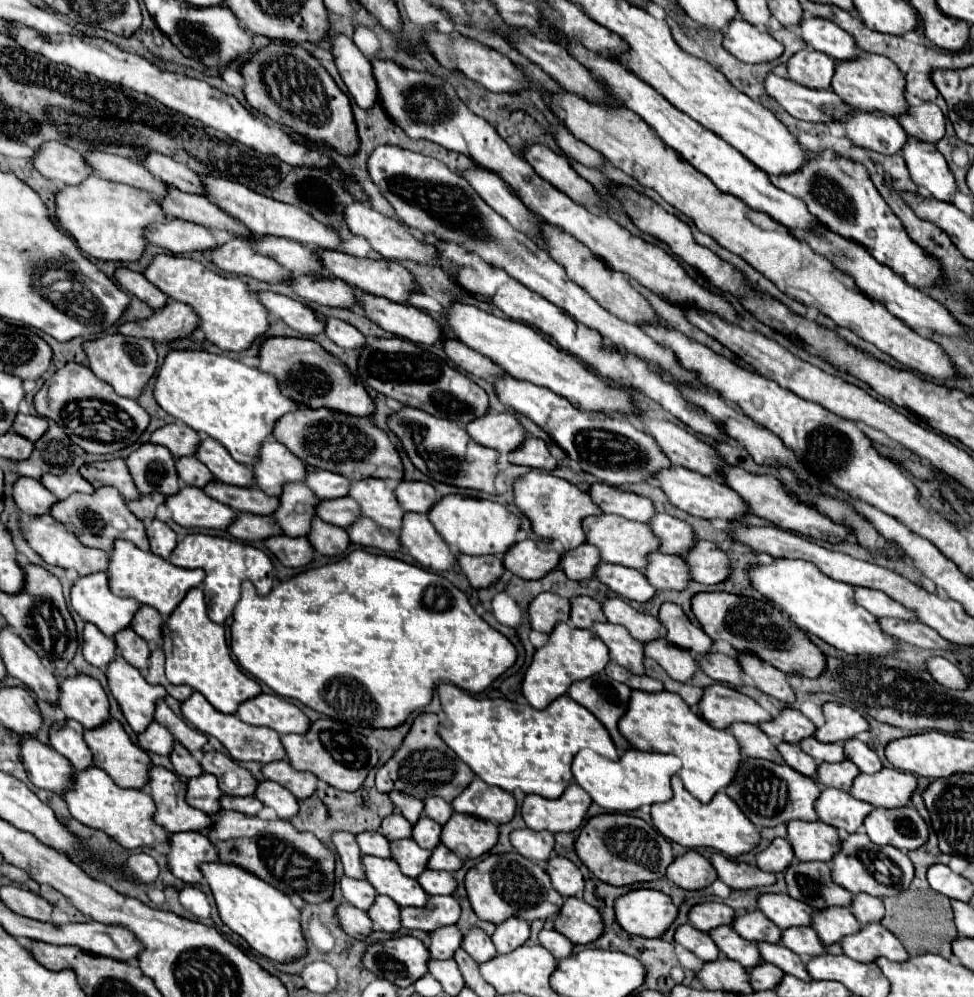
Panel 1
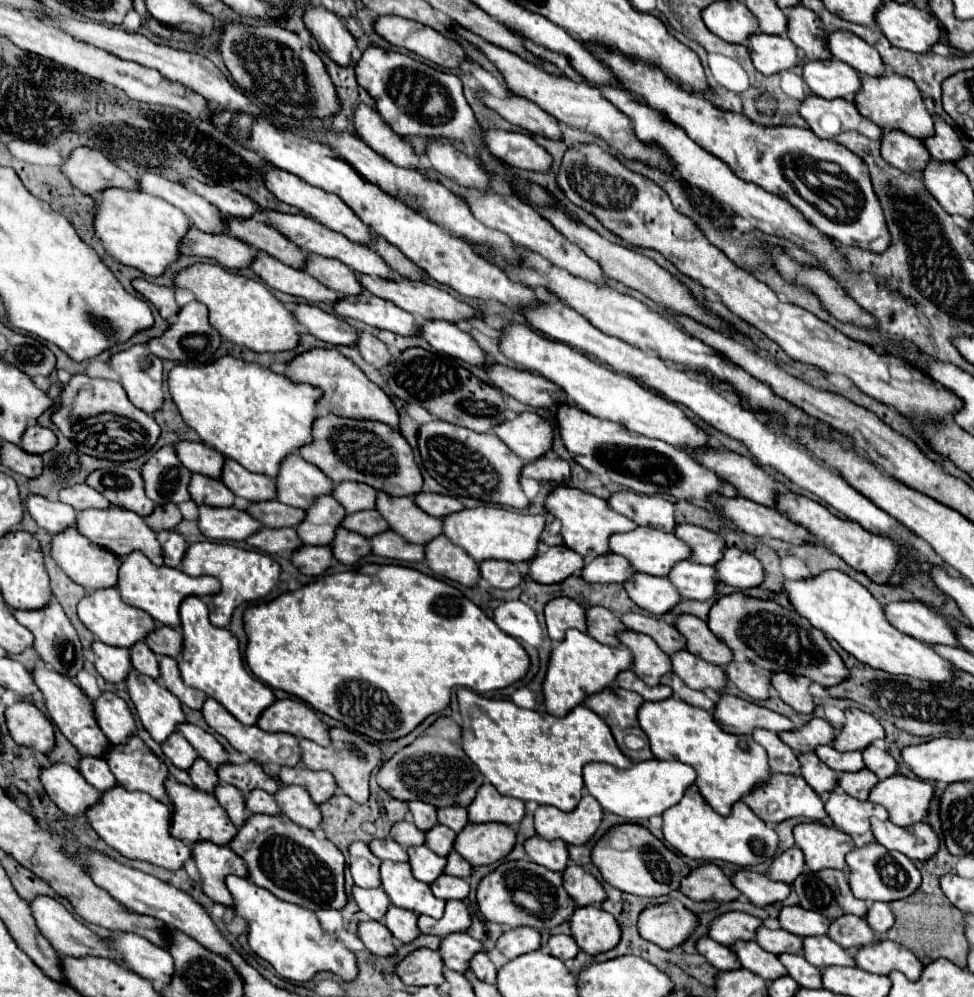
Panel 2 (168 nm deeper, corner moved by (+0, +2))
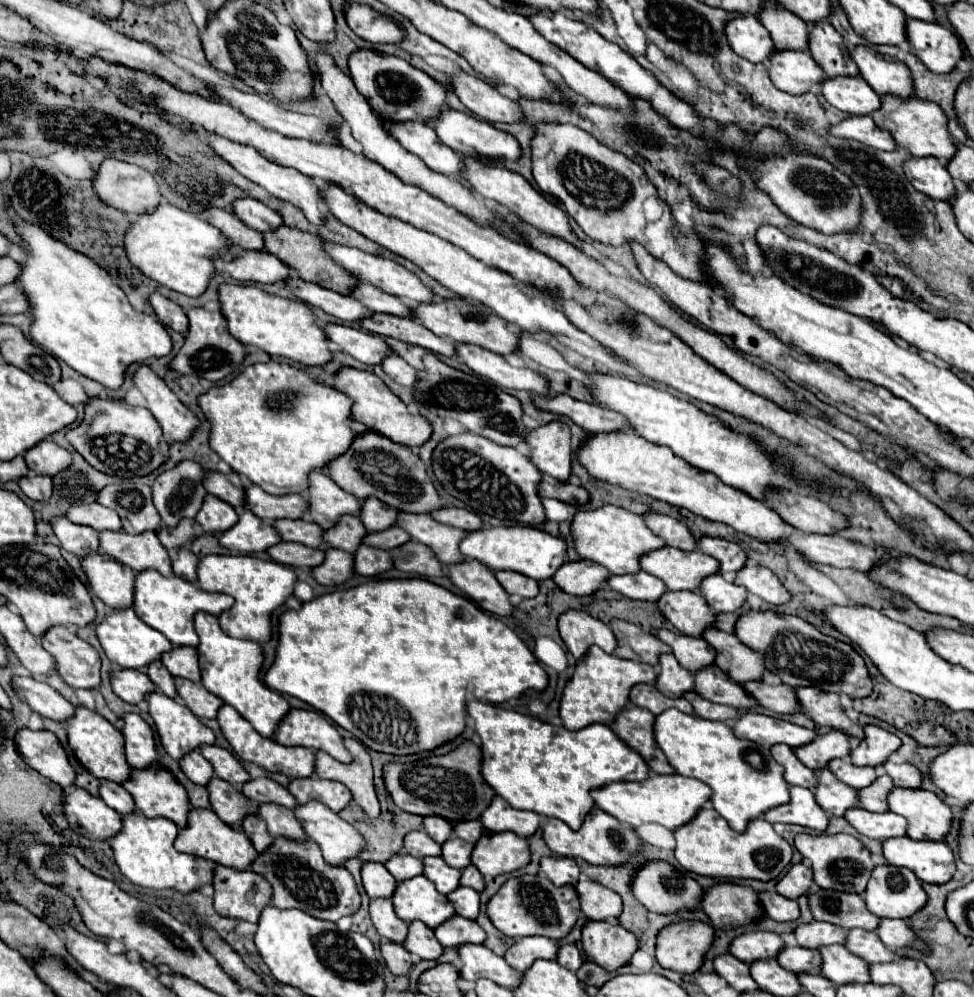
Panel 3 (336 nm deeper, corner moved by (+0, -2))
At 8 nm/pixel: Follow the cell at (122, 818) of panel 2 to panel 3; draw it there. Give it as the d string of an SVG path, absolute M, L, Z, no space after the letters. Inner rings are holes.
M135 811L129 817L123 817L123 829L117 837L109 839L115 861L121 869L121 873L135 885L147 887L147 889L173 889L177 893L193 893L203 885L213 883L213 865L201 857L177 853L173 849L173 841L179 833L179 827L173 825L173 821L157 817L157 819L145 819L143 813Z

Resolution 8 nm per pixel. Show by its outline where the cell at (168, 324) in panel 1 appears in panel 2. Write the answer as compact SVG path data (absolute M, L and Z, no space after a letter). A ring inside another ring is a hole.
M191 301L177 313L175 321L169 325L169 329L161 337L147 341L147 347L151 353L155 353L161 359L179 359L187 365L199 365L199 363L207 363L211 359L211 355L215 353L219 343L221 343L219 333L207 321L207 307L199 301Z

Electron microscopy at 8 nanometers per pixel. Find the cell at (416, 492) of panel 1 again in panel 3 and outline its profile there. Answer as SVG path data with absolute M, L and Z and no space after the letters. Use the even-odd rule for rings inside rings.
M445 507L441 511L433 511L431 517L443 525L459 527L465 531L479 531L483 527L483 521L479 515L475 515L467 509L457 509L457 507Z

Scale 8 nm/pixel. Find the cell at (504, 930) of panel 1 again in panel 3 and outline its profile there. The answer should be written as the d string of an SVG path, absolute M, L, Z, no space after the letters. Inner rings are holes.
M523 937L513 947L509 947L509 951L505 953L505 961L513 969L525 973L535 959L557 959L559 947L561 943L549 937Z

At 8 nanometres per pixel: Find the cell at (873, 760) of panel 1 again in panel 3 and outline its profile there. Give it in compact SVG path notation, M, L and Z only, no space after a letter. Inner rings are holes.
M887 761L883 765L883 771L893 777L893 783L897 787L907 787L907 789L921 789L923 783L923 773L915 765L897 765L893 761Z

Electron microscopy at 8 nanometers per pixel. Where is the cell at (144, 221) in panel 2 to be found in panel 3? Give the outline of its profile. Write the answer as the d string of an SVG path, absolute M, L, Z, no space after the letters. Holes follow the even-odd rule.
M161 203L155 213L137 217L125 235L125 247L129 261L147 277L187 297L199 297L215 275L213 259L227 253L233 243L229 243L217 227L197 215L169 203Z

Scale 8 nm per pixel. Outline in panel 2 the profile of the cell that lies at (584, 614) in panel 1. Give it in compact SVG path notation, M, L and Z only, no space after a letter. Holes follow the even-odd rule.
M589 607L585 611L585 619L587 619L587 633L591 637L595 637L599 643L605 645L619 645L619 641L615 639L615 633L625 629L619 621L619 617L615 617L609 609L605 607Z

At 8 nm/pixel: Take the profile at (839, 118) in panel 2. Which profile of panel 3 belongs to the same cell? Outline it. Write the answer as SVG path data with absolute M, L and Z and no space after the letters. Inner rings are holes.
M849 117L849 119L833 125L831 133L835 137L861 141L861 143L881 149L881 151L895 151L897 149L897 143L891 137L891 133L885 129L879 129L871 117Z

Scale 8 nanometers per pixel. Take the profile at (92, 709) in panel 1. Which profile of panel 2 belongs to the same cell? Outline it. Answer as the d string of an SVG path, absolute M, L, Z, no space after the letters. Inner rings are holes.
M103 691L91 701L95 719L111 743L125 743L135 733L135 721L127 703L111 691Z

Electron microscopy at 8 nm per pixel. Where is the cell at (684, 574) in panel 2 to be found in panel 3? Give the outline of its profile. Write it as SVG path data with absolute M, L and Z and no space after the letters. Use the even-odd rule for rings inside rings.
M713 575L705 579L705 585L701 585L699 593L709 599L713 609L721 611L737 611L747 601L747 589L739 587L735 583L725 581L721 575Z

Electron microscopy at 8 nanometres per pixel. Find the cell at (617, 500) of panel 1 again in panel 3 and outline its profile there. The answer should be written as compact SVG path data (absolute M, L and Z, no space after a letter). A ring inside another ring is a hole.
M647 513L645 515L645 523L669 547L677 547L677 549L683 549L683 551L695 551L695 549L699 549L697 539L691 535L691 531L687 529L687 525L681 523L681 521L677 521L677 519L673 519L673 517L659 515L659 513Z

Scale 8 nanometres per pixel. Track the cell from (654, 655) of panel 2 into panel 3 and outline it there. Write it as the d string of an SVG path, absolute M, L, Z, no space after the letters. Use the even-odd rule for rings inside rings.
M661 655L659 657L659 679L657 679L657 689L665 693L667 697L683 697L687 691L695 689L693 673L683 669L673 655Z

